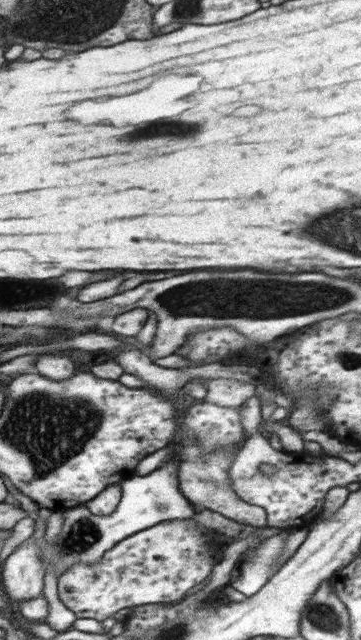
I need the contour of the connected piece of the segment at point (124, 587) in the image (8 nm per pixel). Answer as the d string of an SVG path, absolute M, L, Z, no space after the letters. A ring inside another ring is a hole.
M194 517L188 520L163 521L154 528L135 533L120 541L93 564L82 562L72 565L59 576L59 596L64 605L76 613L78 619L94 619L100 622L111 618L116 611L126 607L132 609L148 604L178 603L185 599L188 591L192 591L196 585L204 583L212 575L214 565L222 559L221 552L228 549L230 541L234 543L234 539L226 538L219 538L217 541L208 540L210 534L219 536L212 529L204 528Z

